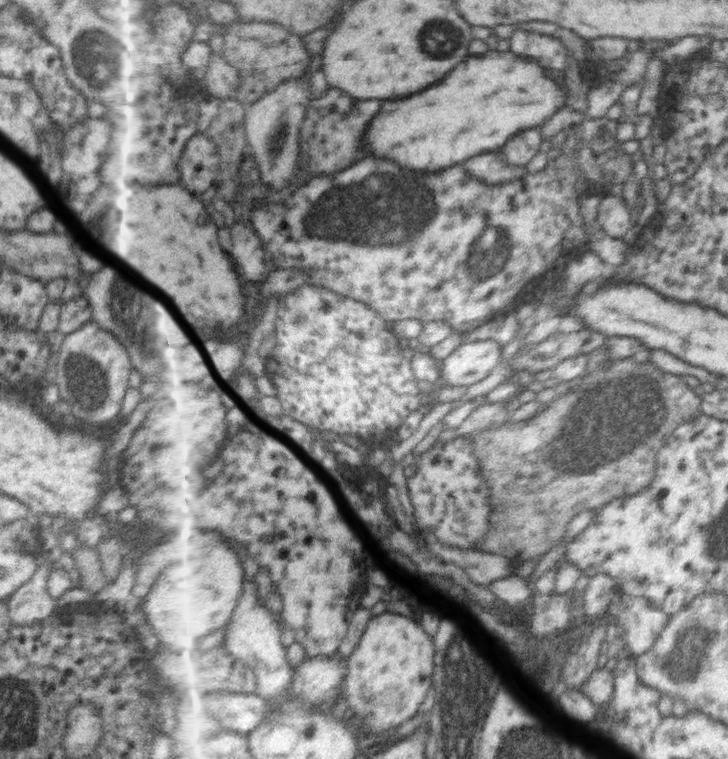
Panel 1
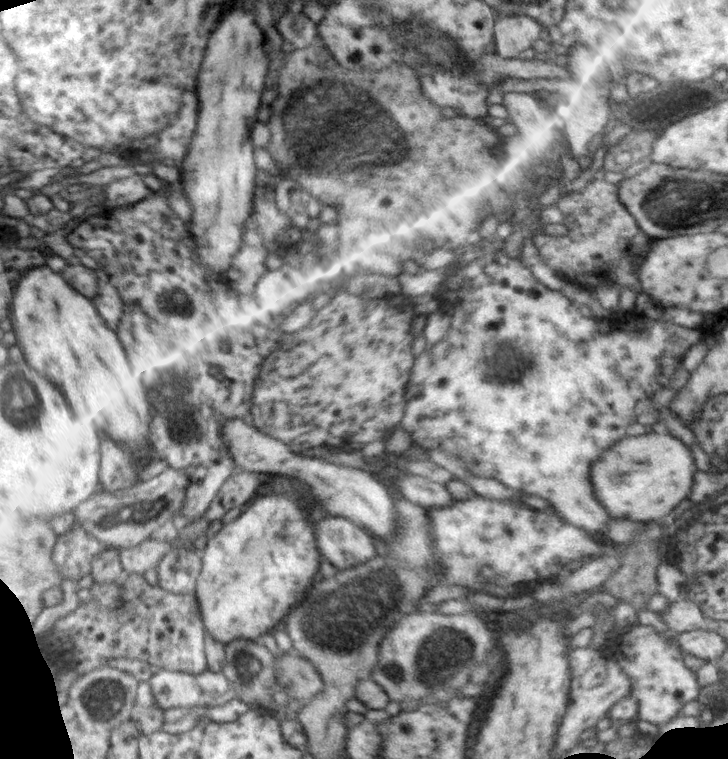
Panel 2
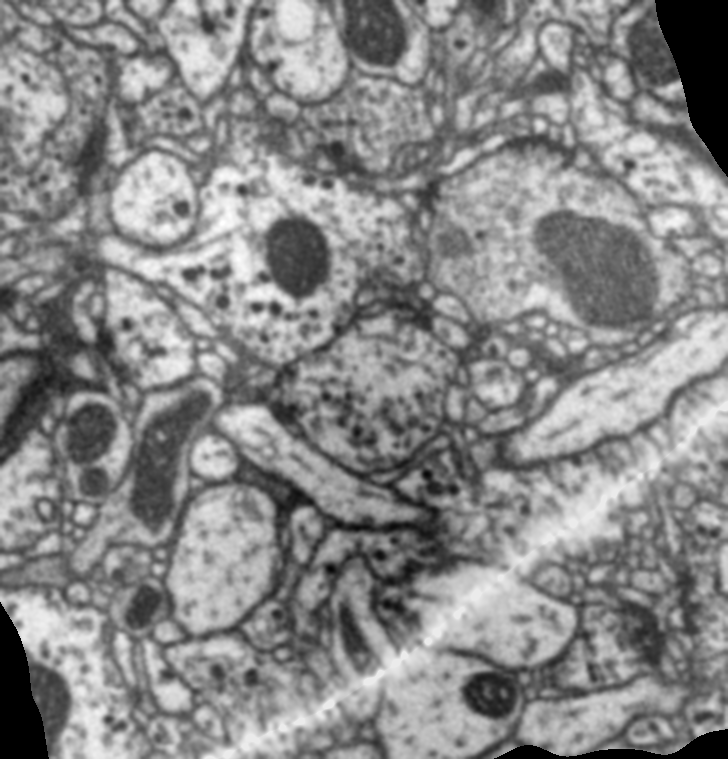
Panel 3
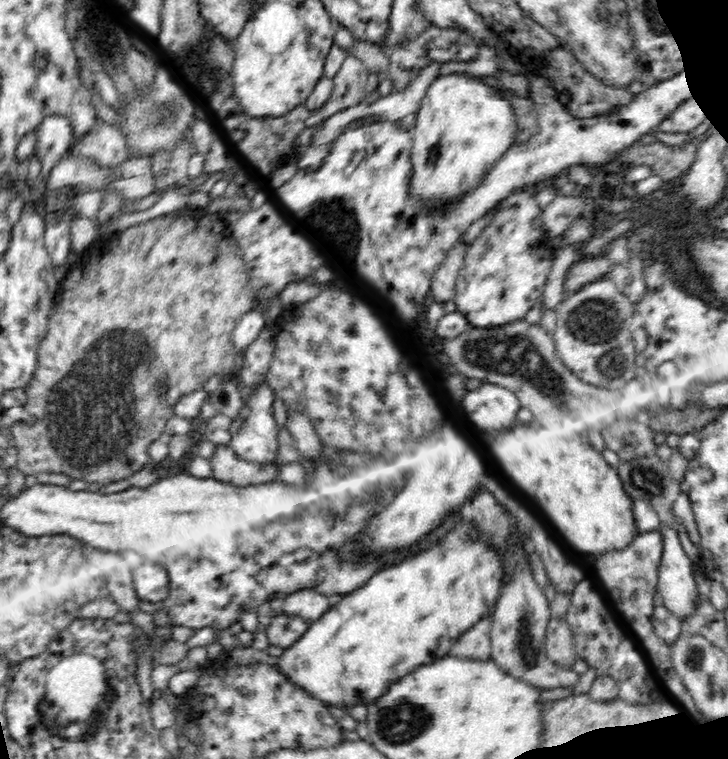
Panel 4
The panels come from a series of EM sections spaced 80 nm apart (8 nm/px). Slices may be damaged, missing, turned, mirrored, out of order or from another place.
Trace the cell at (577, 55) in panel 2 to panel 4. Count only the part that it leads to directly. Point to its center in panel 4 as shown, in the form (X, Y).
(53, 138)

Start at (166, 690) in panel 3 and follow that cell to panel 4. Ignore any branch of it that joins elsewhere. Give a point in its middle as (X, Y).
(677, 586)

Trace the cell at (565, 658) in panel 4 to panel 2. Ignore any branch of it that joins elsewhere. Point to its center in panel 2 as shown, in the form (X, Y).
(106, 565)

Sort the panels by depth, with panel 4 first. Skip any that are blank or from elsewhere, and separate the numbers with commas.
4, 3, 2, 1

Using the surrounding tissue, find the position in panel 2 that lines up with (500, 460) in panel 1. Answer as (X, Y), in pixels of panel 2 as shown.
(386, 200)

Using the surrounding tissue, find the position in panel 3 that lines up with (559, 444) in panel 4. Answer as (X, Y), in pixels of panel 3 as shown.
(200, 531)

